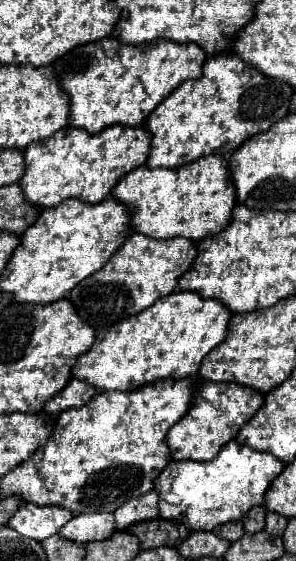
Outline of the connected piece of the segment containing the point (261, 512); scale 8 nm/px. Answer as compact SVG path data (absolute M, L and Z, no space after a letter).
M264 506L252 508L252 510L242 518L246 534L256 534L256 532L264 530L264 516L266 516L266 508L264 508Z

